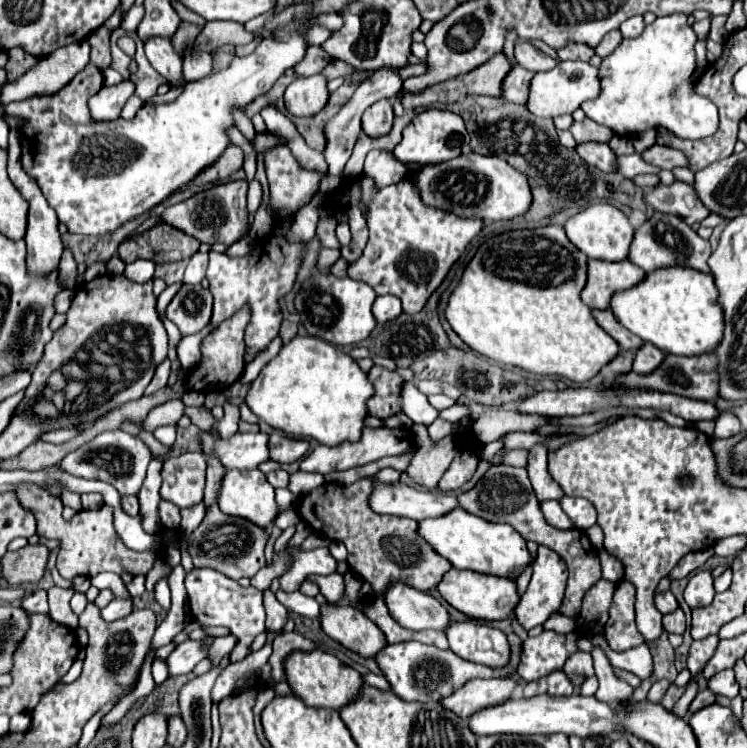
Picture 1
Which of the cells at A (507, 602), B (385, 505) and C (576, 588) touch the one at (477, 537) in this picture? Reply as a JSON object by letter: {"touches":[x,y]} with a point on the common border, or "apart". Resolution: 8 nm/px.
{"A":{"touches":[480,572]},"B":{"touches":[439,516]},"C":{"touches":[494,522]}}

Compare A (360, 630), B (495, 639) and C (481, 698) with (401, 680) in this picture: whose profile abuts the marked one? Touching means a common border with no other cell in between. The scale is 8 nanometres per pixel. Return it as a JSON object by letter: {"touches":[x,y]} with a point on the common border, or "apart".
{"A":{"touches":[380,650]},"B":{"touches":[482,663]},"C":{"touches":[472,679]}}

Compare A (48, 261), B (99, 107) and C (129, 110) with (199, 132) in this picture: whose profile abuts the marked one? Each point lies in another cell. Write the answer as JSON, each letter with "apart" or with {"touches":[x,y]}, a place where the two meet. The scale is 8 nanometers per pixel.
{"A":{"touches":[35,179]},"B":{"touches":[89,112]},"C":{"touches":[133,116]}}

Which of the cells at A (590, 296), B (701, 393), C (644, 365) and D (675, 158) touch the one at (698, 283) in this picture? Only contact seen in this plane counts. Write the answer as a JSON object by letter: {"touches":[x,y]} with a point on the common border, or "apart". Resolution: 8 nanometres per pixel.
{"A":{"touches":[626,289]},"B":{"touches":[688,355]},"C":{"touches":[655,346]},"D":"apart"}

